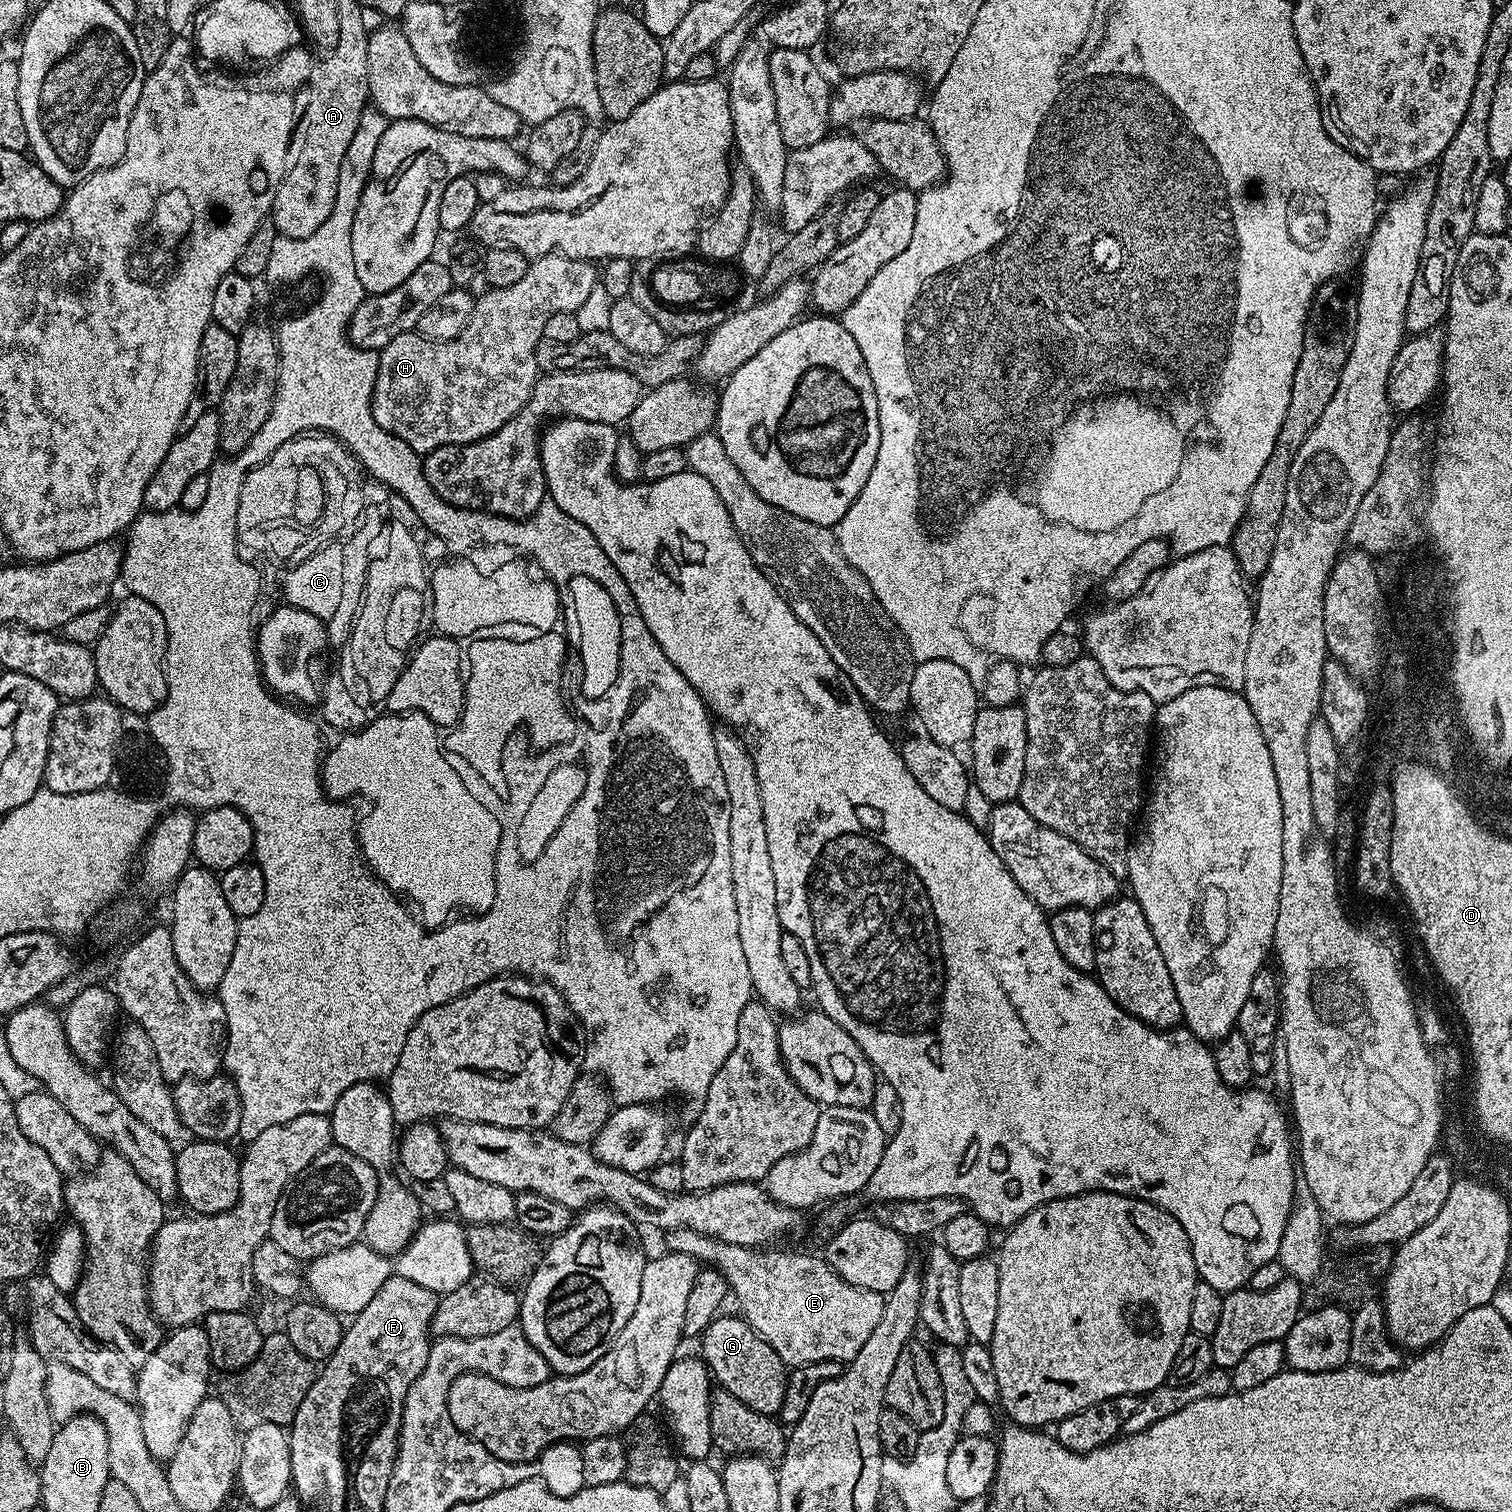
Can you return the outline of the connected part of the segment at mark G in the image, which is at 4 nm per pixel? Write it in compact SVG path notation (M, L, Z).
M721 1314L710 1322L710 1326L699 1337L699 1355L715 1383L729 1392L738 1402L746 1402L750 1410L758 1410L763 1416L775 1417L786 1398L789 1369L778 1358L774 1346L760 1337L739 1315Z

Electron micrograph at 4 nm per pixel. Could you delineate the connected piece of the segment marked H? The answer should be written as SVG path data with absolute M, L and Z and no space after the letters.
M551 255L538 256L529 263L526 274L522 274L522 278L518 278L518 282L514 282L505 288L489 287L488 293L484 297L477 299L472 306L472 317L467 326L462 330L462 334L458 334L453 340L427 340L419 332L407 332L406 334L398 334L398 338L394 338L394 342L390 342L385 348L379 349L380 365L378 366L378 374L374 382L374 390L372 391L372 413L374 414L374 422L378 422L378 426L382 426L382 430L386 430L390 434L394 434L398 438L402 438L402 442L406 442L406 446L410 446L416 452L427 454L442 446L450 446L451 444L469 444L475 440L486 438L490 434L494 434L506 422L510 422L510 418L514 418L526 405L528 399L532 397L532 387L538 379L538 369L534 362L534 350L538 346L538 342L544 339L544 327L546 321L554 314L562 314L563 312L576 312L578 306L582 306L582 302L586 302L587 295L590 290L598 286L598 268L595 263L587 260L575 260L574 258L566 258L565 256Z

